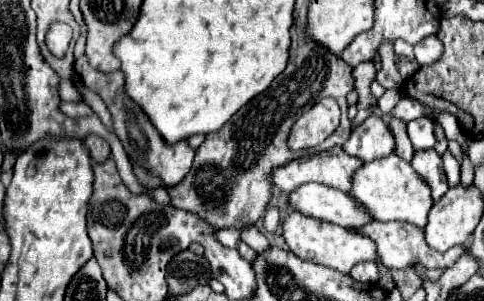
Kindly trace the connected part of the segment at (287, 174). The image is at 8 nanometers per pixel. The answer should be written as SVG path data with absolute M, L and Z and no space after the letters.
M340 145L338 153L334 155L322 155L312 153L306 157L298 157L290 161L286 167L280 167L274 171L274 183L284 193L296 191L296 187L306 185L310 181L324 183L342 191L352 189L352 175L364 165L358 157L348 155Z

